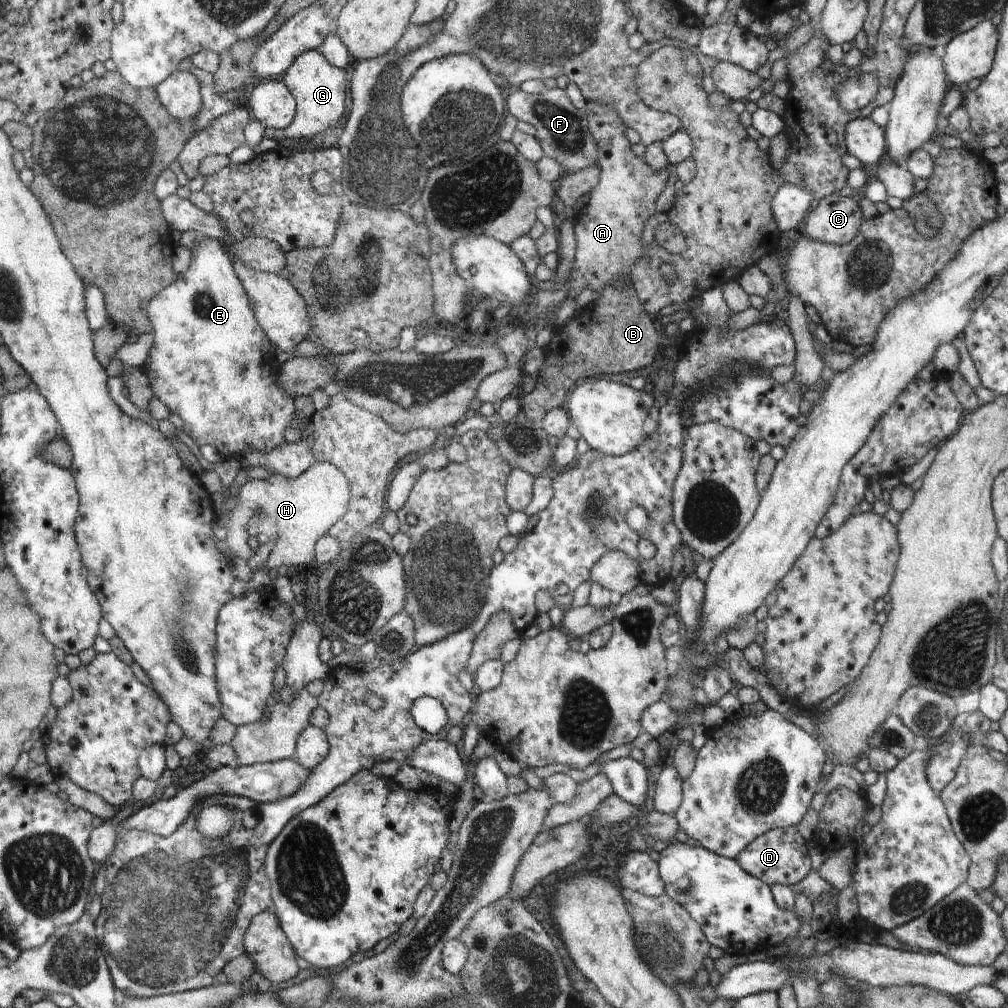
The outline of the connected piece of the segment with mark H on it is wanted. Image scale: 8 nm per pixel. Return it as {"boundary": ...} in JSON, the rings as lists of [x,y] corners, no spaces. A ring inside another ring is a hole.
{"boundary":[[[316,460],[304,474],[293,479],[276,472],[271,472],[269,479],[251,478],[240,488],[240,492],[236,492],[236,506],[229,515],[231,522],[227,543],[232,556],[245,561],[249,558],[257,560],[261,556],[268,569],[280,568],[284,564],[294,570],[299,569],[301,564],[310,564],[314,560],[314,544],[346,514],[351,495],[348,477],[337,465],[328,461]]]}

